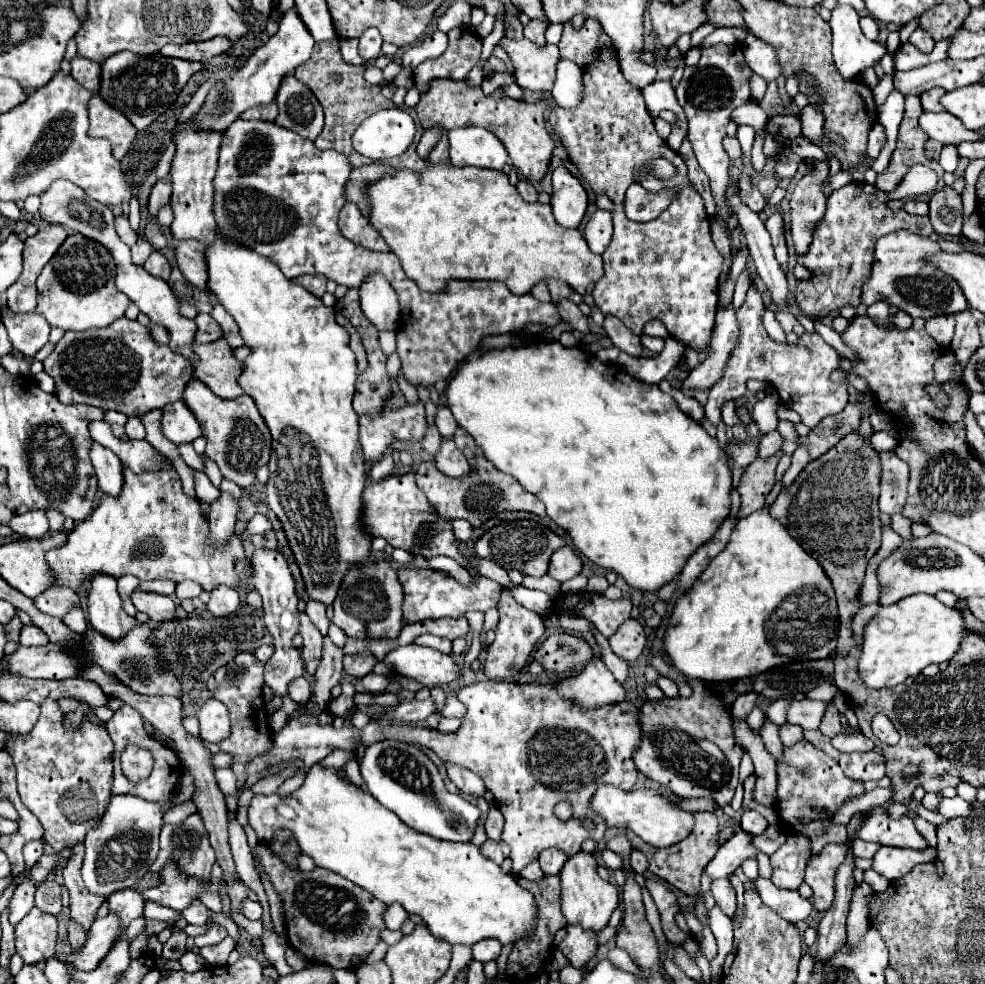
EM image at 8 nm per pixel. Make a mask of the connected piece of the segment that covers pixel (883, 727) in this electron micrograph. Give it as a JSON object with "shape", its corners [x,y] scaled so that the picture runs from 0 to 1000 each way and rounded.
{"shape":[[[888,727],[884,734],[884,739],[885,743],[889,744],[890,750],[896,755],[902,757],[909,757],[912,755],[914,751],[913,745],[910,743],[904,731],[898,727]]]}

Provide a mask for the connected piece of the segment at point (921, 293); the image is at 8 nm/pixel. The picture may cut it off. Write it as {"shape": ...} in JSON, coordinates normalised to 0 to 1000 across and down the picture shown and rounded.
{"shape":[[[912,233],[904,239],[891,243],[887,251],[887,267],[883,273],[883,282],[875,290],[875,308],[883,312],[889,306],[899,306],[922,316],[926,322],[950,322],[958,318],[971,318],[983,312],[975,292],[966,288],[966,284],[958,284],[954,275],[942,271],[938,267],[940,255],[952,255],[952,247],[942,241],[928,239],[926,235]]]}

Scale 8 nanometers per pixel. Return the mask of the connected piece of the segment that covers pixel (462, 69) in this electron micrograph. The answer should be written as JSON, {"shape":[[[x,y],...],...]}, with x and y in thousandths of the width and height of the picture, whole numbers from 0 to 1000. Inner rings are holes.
{"shape":[[[463,27],[455,34],[455,50],[445,60],[435,60],[426,64],[420,72],[420,84],[426,95],[435,90],[435,84],[443,78],[451,80],[471,80],[477,70],[485,66],[489,42],[475,27]]]}

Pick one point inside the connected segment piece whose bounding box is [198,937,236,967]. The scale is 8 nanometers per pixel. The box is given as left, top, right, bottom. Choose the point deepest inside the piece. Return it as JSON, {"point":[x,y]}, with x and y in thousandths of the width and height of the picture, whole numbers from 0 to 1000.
{"point":[217,970]}

